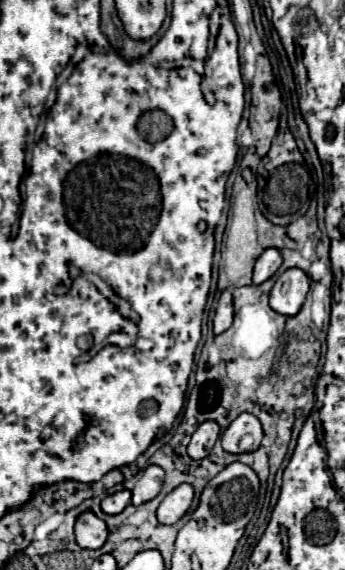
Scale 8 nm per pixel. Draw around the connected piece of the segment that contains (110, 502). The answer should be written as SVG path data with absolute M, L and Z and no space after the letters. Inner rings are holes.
M122 490L122 492L116 492L112 496L106 496L102 500L102 510L106 514L120 514L128 504L130 504L130 490Z

